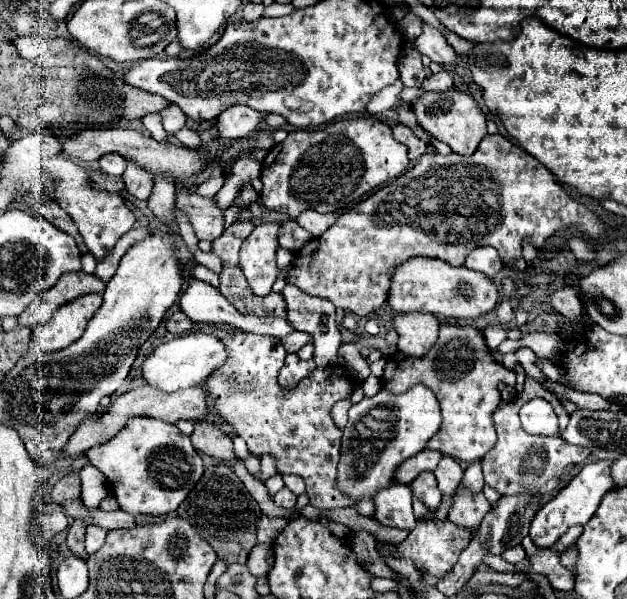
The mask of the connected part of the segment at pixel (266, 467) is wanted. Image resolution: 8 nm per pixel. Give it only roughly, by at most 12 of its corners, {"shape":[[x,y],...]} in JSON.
{"shape":[[272,454],[260,456],[260,480],[276,474],[276,460]]}

